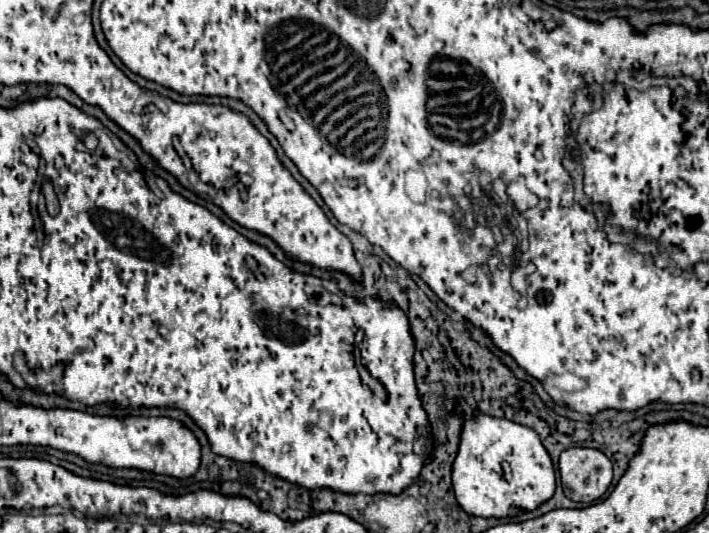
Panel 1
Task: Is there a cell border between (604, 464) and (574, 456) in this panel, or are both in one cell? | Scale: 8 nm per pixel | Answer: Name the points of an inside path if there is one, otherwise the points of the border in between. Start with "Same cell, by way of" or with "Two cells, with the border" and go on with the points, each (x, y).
Same cell, by way of (603, 462), (583, 468)

